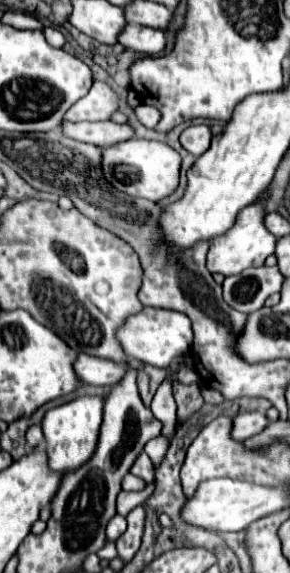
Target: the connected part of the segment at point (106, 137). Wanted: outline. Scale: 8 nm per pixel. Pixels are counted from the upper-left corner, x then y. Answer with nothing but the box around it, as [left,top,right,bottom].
[64,121,134,147]

